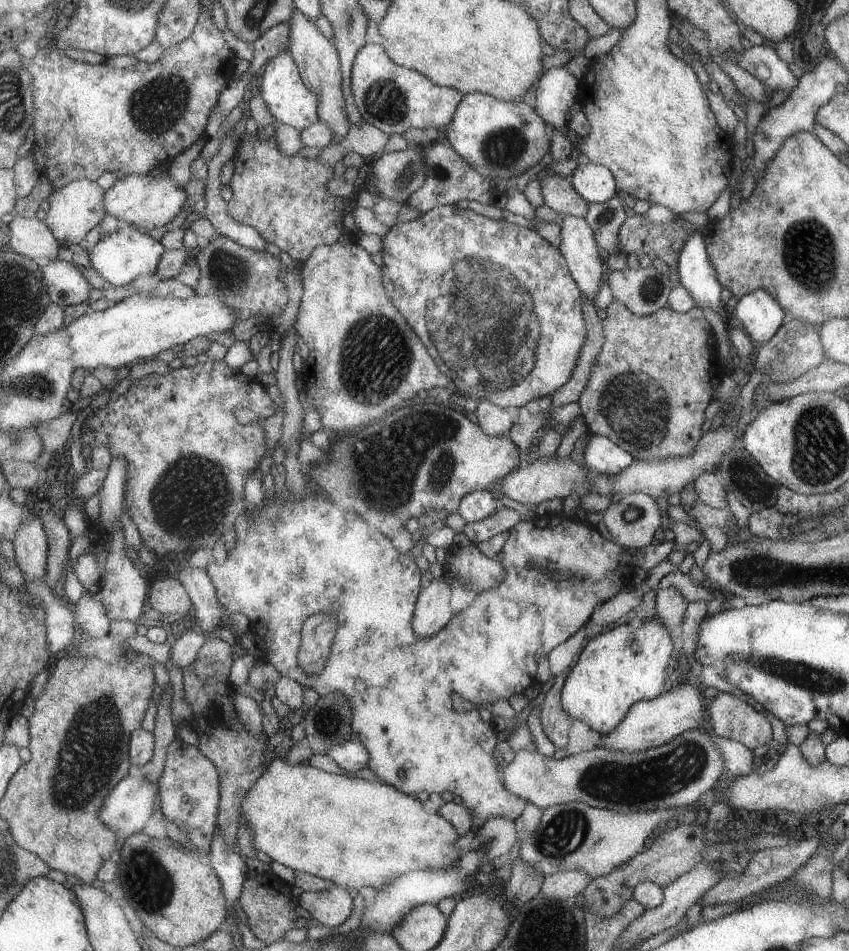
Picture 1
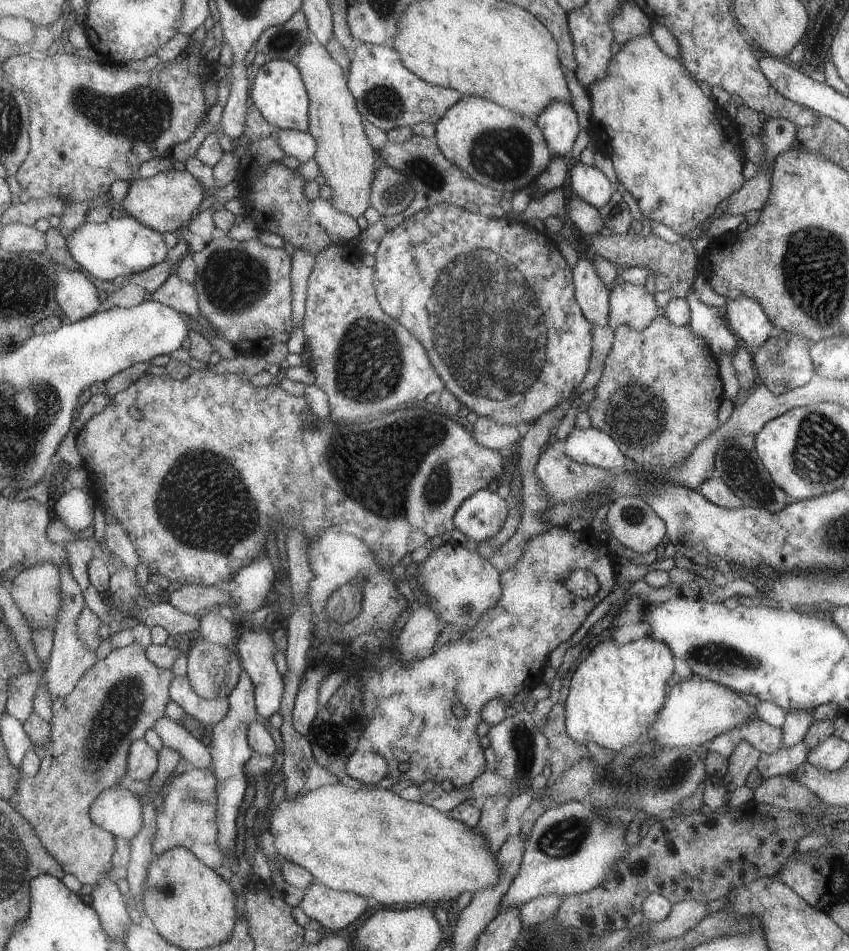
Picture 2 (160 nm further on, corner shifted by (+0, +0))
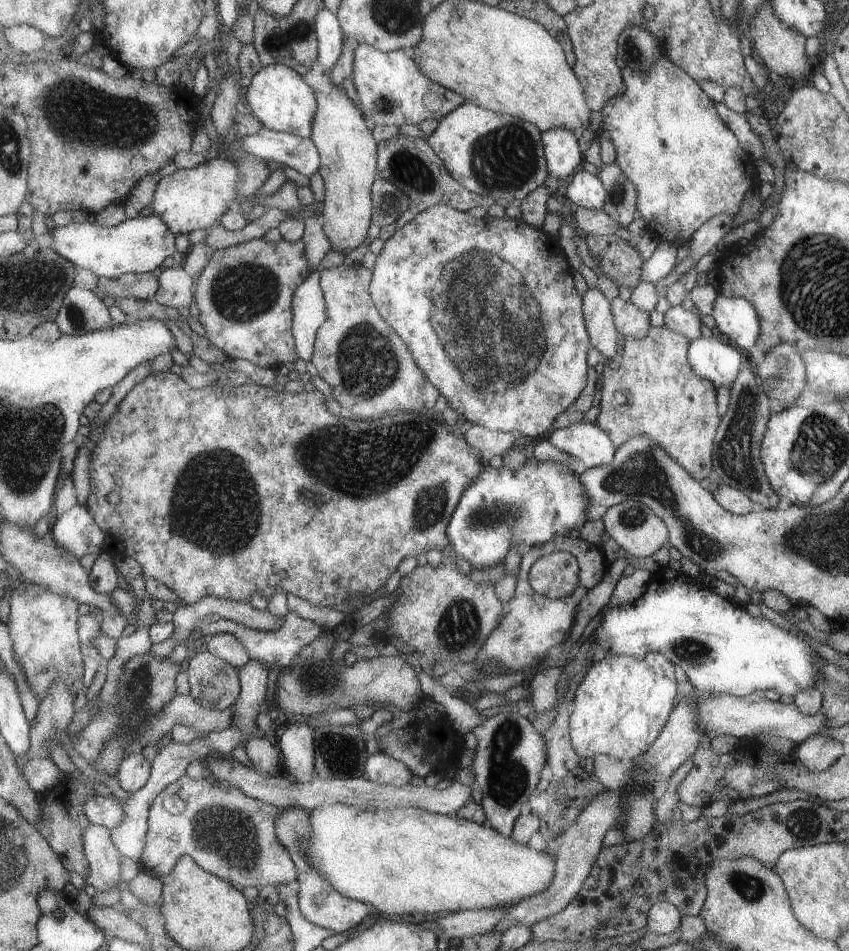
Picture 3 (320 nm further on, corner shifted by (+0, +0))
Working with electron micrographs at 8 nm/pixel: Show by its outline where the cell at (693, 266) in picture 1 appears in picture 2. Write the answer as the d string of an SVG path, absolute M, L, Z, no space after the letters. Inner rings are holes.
M692 288L684 299L690 308L688 325L693 336L703 339L708 344L709 350L716 360L722 352L731 357L739 343L733 339L729 329L725 328L723 320L719 318L717 308L703 304Z

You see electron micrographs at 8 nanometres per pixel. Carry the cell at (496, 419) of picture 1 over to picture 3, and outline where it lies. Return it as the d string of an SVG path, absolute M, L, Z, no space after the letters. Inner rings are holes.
M471 425L463 432L463 438L471 449L485 458L492 455L502 456L515 440L511 431L492 431L479 425Z

